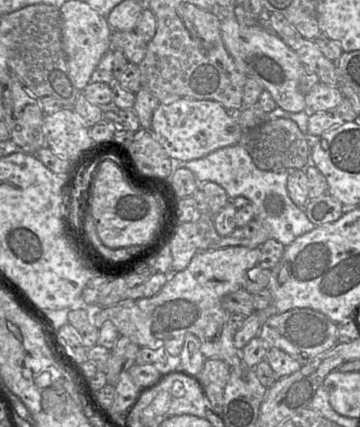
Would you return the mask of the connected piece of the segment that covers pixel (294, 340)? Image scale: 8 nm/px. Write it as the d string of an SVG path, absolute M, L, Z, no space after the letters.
M296 308L269 317L262 325L258 337L268 347L278 348L301 365L305 365L319 354L332 349L337 343L337 324L324 314L310 308Z

